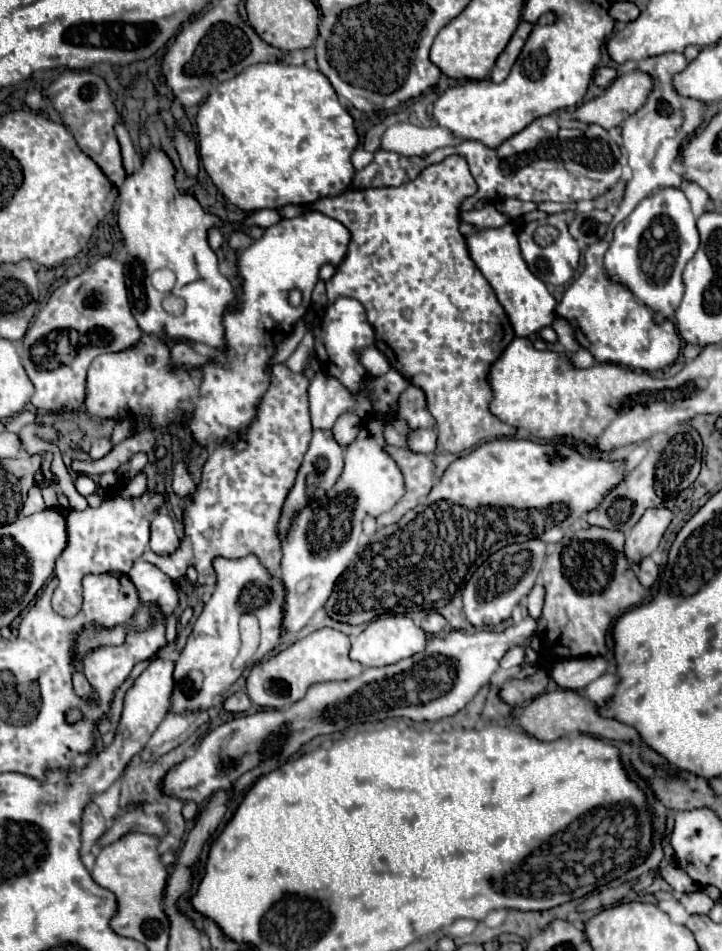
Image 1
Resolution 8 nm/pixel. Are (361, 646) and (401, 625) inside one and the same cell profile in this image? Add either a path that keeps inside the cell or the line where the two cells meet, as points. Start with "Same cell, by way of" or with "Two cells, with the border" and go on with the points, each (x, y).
Same cell, by way of (382, 650), (400, 641)

